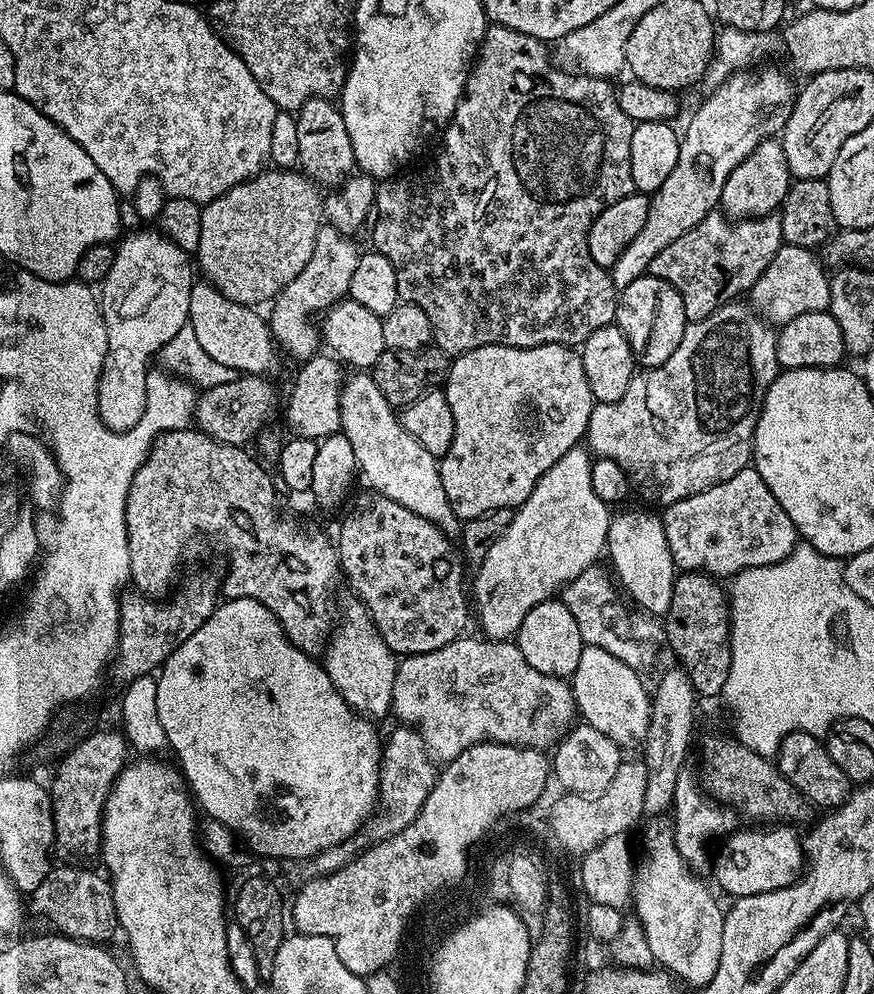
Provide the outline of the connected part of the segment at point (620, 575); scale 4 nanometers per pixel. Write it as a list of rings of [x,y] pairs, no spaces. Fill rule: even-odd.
[[[652,512],[615,513],[608,527],[606,556],[612,559],[616,567],[614,576],[619,587],[624,587],[632,595],[633,602],[645,608],[648,611],[645,613],[656,618],[663,617],[670,606],[672,587],[678,575],[678,569],[672,563],[670,546],[666,546],[663,519]]]

